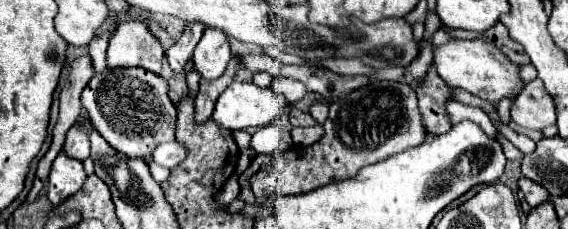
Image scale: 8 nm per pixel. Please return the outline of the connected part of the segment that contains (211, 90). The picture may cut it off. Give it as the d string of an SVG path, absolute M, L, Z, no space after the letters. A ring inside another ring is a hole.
M232 53L232 59L230 59L222 77L212 79L212 81L204 81L204 79L200 81L200 91L196 95L196 119L198 119L198 123L212 117L218 95L234 81L234 75L238 69L240 69L240 59L236 57L236 53Z

